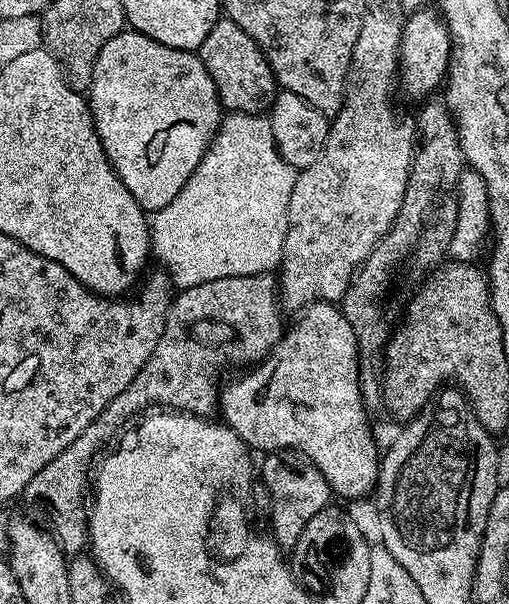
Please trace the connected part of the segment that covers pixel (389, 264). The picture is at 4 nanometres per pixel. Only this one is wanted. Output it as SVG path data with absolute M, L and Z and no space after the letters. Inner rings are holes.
M439 100L431 101L421 111L420 121L418 117L418 144L414 149L406 195L402 195L402 207L386 235L382 235L374 251L360 264L344 293L344 317L354 331L356 346L364 359L375 353L376 356L383 354L390 326L401 316L402 306L410 294L449 256L448 244L458 219L453 190L460 183L466 162L448 106Z

